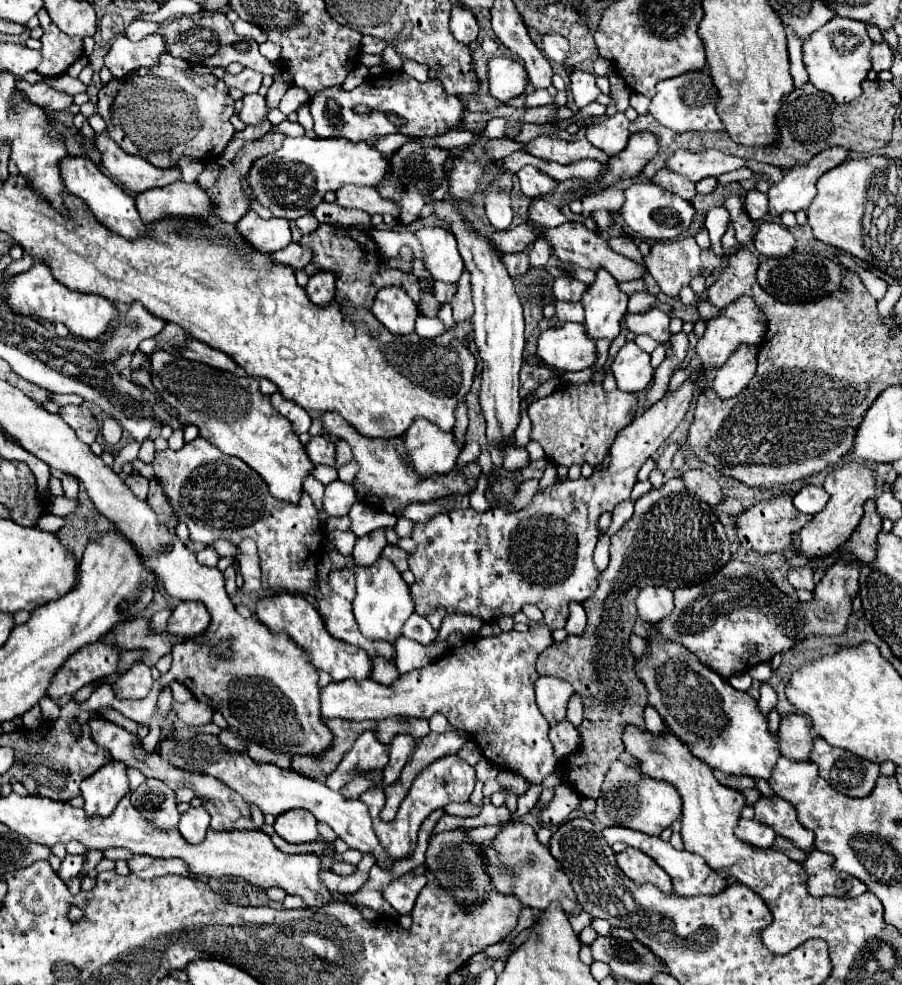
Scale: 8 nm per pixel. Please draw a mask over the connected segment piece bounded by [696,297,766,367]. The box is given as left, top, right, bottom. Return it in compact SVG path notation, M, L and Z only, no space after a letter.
M740 297L738 301L726 305L718 317L708 319L706 333L698 341L696 353L702 359L702 363L716 367L716 365L722 365L740 343L744 343L744 345L762 343L764 333L766 333L766 315L762 313L762 309L750 297Z

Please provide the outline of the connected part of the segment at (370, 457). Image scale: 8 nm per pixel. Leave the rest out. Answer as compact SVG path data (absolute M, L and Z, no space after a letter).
M322 413L320 419L324 421L324 429L330 435L336 435L352 447L354 459L360 463L360 469L352 481L358 501L364 505L370 505L372 509L387 509L387 512L395 514L396 517L402 515L402 510L410 501L434 501L438 497L446 497L450 493L472 493L476 489L478 477L482 473L480 465L476 461L466 463L462 469L454 469L448 475L432 475L420 479L412 465L410 457L406 453L402 437L394 439L368 439L362 437L350 423L346 423L338 413Z

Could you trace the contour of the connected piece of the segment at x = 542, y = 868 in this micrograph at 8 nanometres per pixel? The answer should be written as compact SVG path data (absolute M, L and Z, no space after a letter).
M508 823L498 837L484 847L482 851L486 871L492 877L494 889L502 895L516 895L522 905L532 909L546 909L552 901L558 901L566 915L580 915L582 905L574 897L572 885L562 869L562 865L550 855L548 847L544 847L530 825L526 823Z

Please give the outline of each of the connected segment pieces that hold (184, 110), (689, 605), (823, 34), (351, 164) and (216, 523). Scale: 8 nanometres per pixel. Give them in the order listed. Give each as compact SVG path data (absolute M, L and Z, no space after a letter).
M152 67L152 69L140 69L134 71L130 77L112 79L106 83L98 93L98 115L108 125L108 135L120 145L120 149L126 149L126 153L142 155L146 161L154 163L156 167L172 167L182 157L194 157L200 161L208 161L218 157L228 141L234 135L234 127L228 121L234 115L234 99L228 97L226 85L222 79L216 79L214 75L188 75L182 69L176 67Z
M730 559L728 565L706 583L676 589L674 611L656 623L654 631L682 643L704 665L720 677L730 679L736 673L746 673L746 667L770 661L776 653L792 649L808 637L842 635L852 613L852 599L858 595L858 575L860 567L856 563L836 563L816 585L814 599L788 605L788 595L774 591L776 585L760 567Z
M834 17L822 29L814 31L802 45L802 59L810 73L810 83L834 97L838 103L850 103L862 95L862 81L870 71L872 39L866 35L866 25L854 19Z
M286 137L284 145L278 153L266 155L258 159L250 173L248 173L248 183L254 191L254 197L258 203L268 207L274 217L284 217L284 219L298 219L306 213L310 213L324 197L328 191L338 191L342 185L358 185L358 187L378 187L386 179L386 169L390 169L390 157L382 155L374 145L368 145L366 141L362 143L350 143L342 139L310 139L310 137Z
M196 437L190 443L184 443L182 449L172 451L156 451L156 457L152 461L158 481L162 483L164 491L170 497L170 503L174 507L176 517L188 525L190 539L202 545L210 545L216 539L228 539L234 545L238 545L244 537L252 537L258 545L258 557L260 557L260 569L262 569L262 587L272 591L288 591L288 593L308 593L312 579L316 577L316 563L324 555L324 549L320 545L322 541L322 527L320 519L316 515L316 507L308 493L302 493L302 499L298 505L278 501L270 495L266 483L262 477L252 471L244 461L238 457L224 455L220 449L210 445L206 439Z

